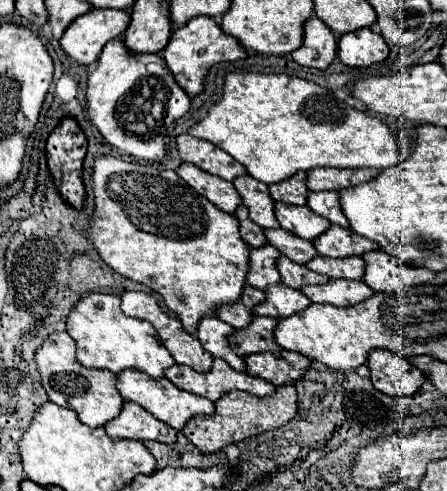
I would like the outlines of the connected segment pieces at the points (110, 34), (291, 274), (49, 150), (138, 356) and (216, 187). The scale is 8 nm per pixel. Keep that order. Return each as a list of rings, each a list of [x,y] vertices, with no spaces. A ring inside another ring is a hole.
[[[92,8],[90,12],[76,18],[62,34],[62,50],[80,64],[92,64],[98,60],[102,48],[124,34],[128,28],[130,14],[126,10]]]
[[[280,256],[276,260],[276,268],[278,268],[278,274],[280,274],[280,282],[290,286],[290,288],[298,288],[298,290],[302,286],[308,286],[308,284],[326,284],[330,280],[328,276],[312,272],[304,264],[296,264],[286,256]]]
[[[70,116],[62,118],[60,124],[50,132],[48,140],[46,140],[46,162],[48,162],[48,170],[56,182],[56,188],[60,190],[60,194],[64,196],[66,202],[70,202],[72,206],[80,206],[86,198],[84,192],[84,184],[82,184],[82,162],[86,156],[86,134],[82,132],[82,128],[78,126],[78,122]]]
[[[90,292],[82,296],[66,318],[66,332],[76,342],[76,360],[86,368],[104,368],[114,374],[124,368],[136,368],[152,378],[162,378],[164,370],[174,364],[152,324],[126,316],[120,310],[120,296],[114,294]]]
[[[180,164],[176,174],[186,184],[190,184],[198,194],[208,198],[214,206],[218,206],[220,210],[234,214],[236,208],[240,206],[240,196],[236,192],[236,188],[232,186],[232,182],[210,176],[208,172],[202,172],[200,168],[196,168],[192,164]]]

